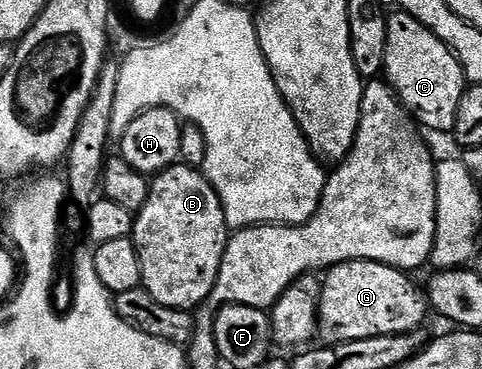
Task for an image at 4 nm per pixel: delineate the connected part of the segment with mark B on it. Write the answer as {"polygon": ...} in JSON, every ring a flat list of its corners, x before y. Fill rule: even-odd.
{"polygon":[[176,162,164,172,158,173,150,181,150,185,149,198,142,210,135,216,133,233,133,239,141,258,142,287,146,288,149,294,153,294,153,298,157,298,161,306,198,309,210,301,219,271,223,269,223,255,229,239,229,225,223,203,217,190,200,169,190,168,182,162]]}

